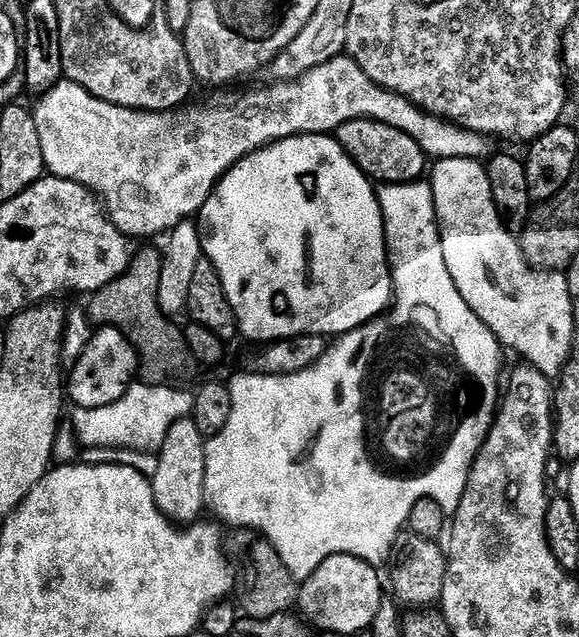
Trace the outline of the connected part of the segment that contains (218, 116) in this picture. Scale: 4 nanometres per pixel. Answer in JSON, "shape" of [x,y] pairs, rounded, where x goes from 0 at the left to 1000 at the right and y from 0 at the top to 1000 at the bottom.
{"shape":[[[587,88],[568,94],[561,100],[541,107],[534,113],[527,113],[516,122],[475,126],[466,132],[470,135],[461,135],[456,141],[434,141],[428,148],[416,149],[401,166],[344,168],[325,165],[321,170],[304,170],[301,173],[231,173],[230,170],[216,170],[202,163],[188,163],[181,157],[161,151],[133,130],[107,126],[97,130],[81,146],[76,146],[73,152],[66,155],[69,160],[62,163],[60,170],[57,168],[57,181],[60,184],[64,212],[69,215],[71,239],[76,245],[78,262],[93,278],[126,283],[133,289],[150,294],[152,298],[169,306],[181,319],[181,334],[185,341],[190,342],[192,350],[197,352],[221,377],[233,377],[233,374],[268,374],[273,367],[282,366],[282,369],[287,369],[290,364],[297,363],[302,355],[313,352],[314,347],[335,344],[358,319],[358,311],[370,301],[371,290],[378,287],[380,279],[383,279],[392,268],[399,267],[408,256],[415,254],[425,242],[435,242],[439,235],[447,235],[453,229],[472,223],[484,223],[489,217],[504,217],[515,210],[572,210],[582,199],[603,188],[641,185],[646,192],[672,195],[679,201],[699,207],[699,214],[720,220],[720,226],[727,231],[732,242],[751,251],[760,248],[819,248],[822,251],[834,251],[850,240],[848,229],[841,224],[846,221],[843,221],[836,212],[827,210],[826,206],[807,204],[800,198],[788,198],[786,193],[772,190],[770,185],[746,182],[736,173],[717,166],[703,154],[694,154],[691,148],[682,148],[677,141],[663,138],[663,135],[653,135],[649,129],[637,126],[637,119],[630,119],[630,113],[623,113],[623,107],[608,91],[598,88]]]}

